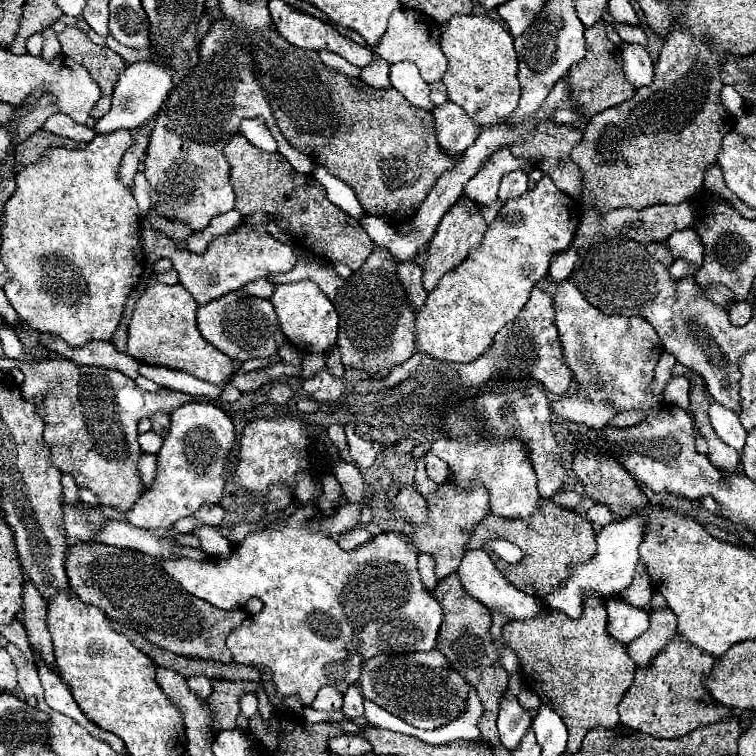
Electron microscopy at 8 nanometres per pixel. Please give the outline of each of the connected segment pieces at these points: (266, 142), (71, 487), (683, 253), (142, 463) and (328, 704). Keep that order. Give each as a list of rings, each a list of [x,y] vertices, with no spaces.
[[[261,118],[255,120],[243,120],[239,134],[245,136],[253,146],[265,152],[277,152],[277,140],[271,136],[267,124]]]
[[[63,474],[63,476],[61,476],[61,484],[63,484],[63,498],[65,498],[65,504],[79,506],[79,504],[81,504],[81,500],[79,500],[79,486],[75,484],[73,476]]]
[[[681,230],[669,236],[669,248],[675,258],[683,258],[701,266],[704,259],[704,248],[695,230]]]
[[[141,454],[137,460],[137,470],[139,470],[139,478],[143,482],[145,488],[151,488],[153,480],[155,480],[155,470],[157,470],[157,456],[155,454]]]
[[[321,688],[319,690],[319,694],[317,694],[317,698],[313,700],[313,704],[311,704],[311,708],[315,708],[315,710],[341,710],[341,702],[343,702],[343,694],[341,692],[337,692],[335,688]]]

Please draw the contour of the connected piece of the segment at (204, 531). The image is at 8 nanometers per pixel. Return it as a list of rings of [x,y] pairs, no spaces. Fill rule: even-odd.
[[[199,526],[195,530],[195,534],[199,536],[201,540],[201,548],[209,554],[209,556],[215,556],[215,558],[221,558],[223,552],[227,554],[229,552],[229,540],[225,540],[217,528],[211,528],[211,526]]]

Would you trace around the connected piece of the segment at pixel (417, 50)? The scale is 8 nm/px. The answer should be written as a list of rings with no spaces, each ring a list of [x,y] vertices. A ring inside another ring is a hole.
[[[401,6],[391,14],[385,36],[381,36],[381,40],[377,42],[375,52],[390,65],[402,61],[413,62],[421,71],[423,80],[431,84],[435,80],[441,80],[443,72],[445,72],[445,56],[438,43],[439,36],[440,28],[435,20],[431,20],[427,14],[423,14],[419,10]],[[441,64],[443,64],[443,68],[441,68]]]

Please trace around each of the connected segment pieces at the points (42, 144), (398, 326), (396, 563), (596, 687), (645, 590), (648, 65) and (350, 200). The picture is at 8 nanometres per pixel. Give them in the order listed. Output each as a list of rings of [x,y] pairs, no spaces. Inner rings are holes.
[[[37,130],[33,136],[29,136],[23,144],[19,144],[15,148],[15,168],[21,170],[25,164],[37,162],[43,156],[43,152],[47,148],[53,148],[53,146],[75,148],[77,142],[63,138],[63,136],[57,136],[57,134],[51,134],[51,132],[45,132],[45,130]]]
[[[377,248],[361,270],[353,272],[349,278],[339,278],[335,270],[327,264],[319,262],[305,262],[299,260],[291,272],[287,274],[273,274],[269,282],[283,284],[283,282],[299,282],[299,280],[313,280],[319,288],[329,296],[337,314],[339,314],[339,340],[349,340],[353,344],[353,358],[359,358],[353,368],[361,368],[379,380],[389,376],[391,368],[405,362],[405,352],[415,352],[415,312],[409,308],[405,290],[397,278],[395,258],[379,252]]]
[[[333,474],[323,476],[321,485],[321,495],[301,504],[283,526],[247,534],[229,558],[209,558],[199,562],[188,558],[166,560],[161,563],[163,569],[187,592],[223,610],[239,608],[251,596],[257,596],[263,602],[263,608],[341,608],[341,612],[345,612],[345,624],[353,628],[353,632],[349,632],[349,652],[345,652],[345,664],[349,664],[349,668],[341,674],[359,674],[361,662],[379,652],[405,654],[415,650],[433,650],[443,622],[443,610],[423,588],[415,564],[407,564],[407,552],[413,552],[413,546],[407,544],[399,532],[385,532],[351,552],[341,550],[327,532],[319,530],[319,526],[322,519],[331,517],[331,513],[335,512],[342,489]]]
[[[603,598],[585,600],[579,620],[571,620],[563,612],[543,606],[533,620],[507,622],[503,626],[503,640],[521,660],[525,686],[563,718],[569,730],[567,754],[581,750],[581,742],[591,728],[613,728],[619,724],[617,706],[631,688],[637,666],[629,658],[627,646],[609,636]]]
[[[637,550],[637,572],[635,572],[635,578],[633,578],[633,584],[629,588],[625,588],[625,592],[619,592],[617,598],[625,600],[627,604],[635,606],[635,608],[647,608],[649,602],[651,602],[651,594],[653,594],[653,588],[651,588],[651,580],[649,580],[649,574],[647,574],[647,568],[645,568],[645,562]]]
[[[621,44],[623,58],[623,74],[633,84],[633,88],[643,88],[653,82],[653,62],[643,46],[637,44]]]
[[[315,166],[312,174],[325,186],[327,198],[329,198],[335,206],[339,206],[343,212],[347,212],[347,214],[353,216],[353,218],[361,218],[363,208],[361,208],[359,200],[355,198],[353,190],[351,190],[349,186],[345,186],[339,178],[331,176],[323,166]]]

